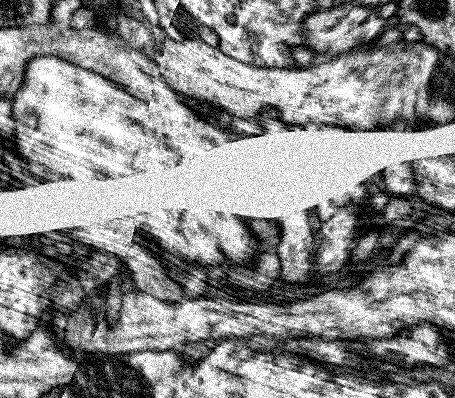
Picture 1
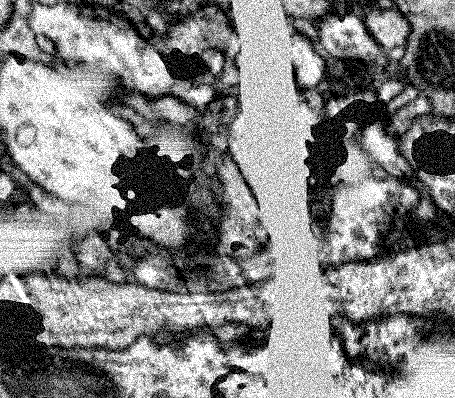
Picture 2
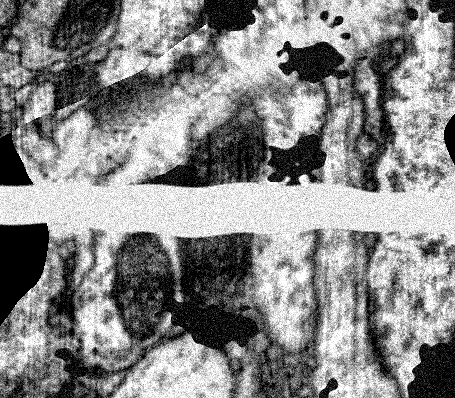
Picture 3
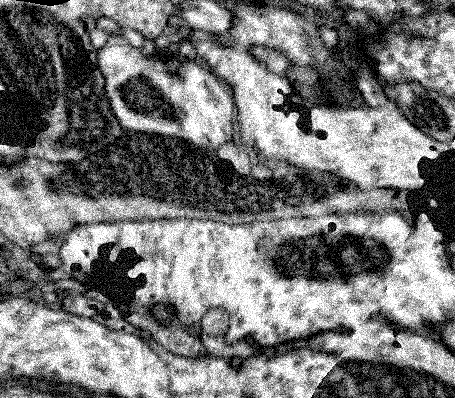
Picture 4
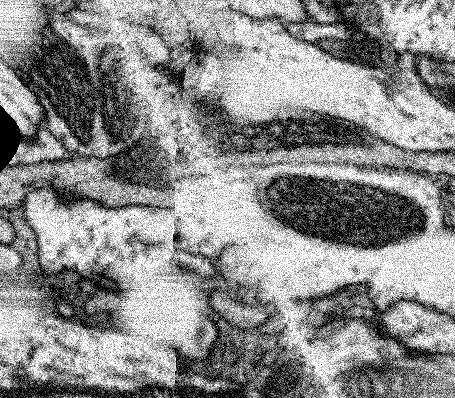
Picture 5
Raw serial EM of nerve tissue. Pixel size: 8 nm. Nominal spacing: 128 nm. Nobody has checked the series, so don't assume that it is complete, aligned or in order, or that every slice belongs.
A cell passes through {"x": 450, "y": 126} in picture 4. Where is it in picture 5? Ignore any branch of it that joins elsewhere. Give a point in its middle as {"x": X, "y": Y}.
{"x": 434, "y": 73}

